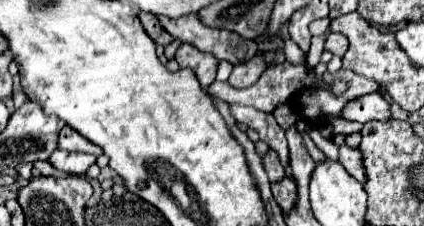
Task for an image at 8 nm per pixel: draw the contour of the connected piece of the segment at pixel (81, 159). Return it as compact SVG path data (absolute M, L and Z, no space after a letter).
M55 150L49 158L49 162L61 170L61 172L69 172L71 176L85 176L87 168L91 164L95 164L95 156L89 154L81 154L81 152L63 152L63 150Z

